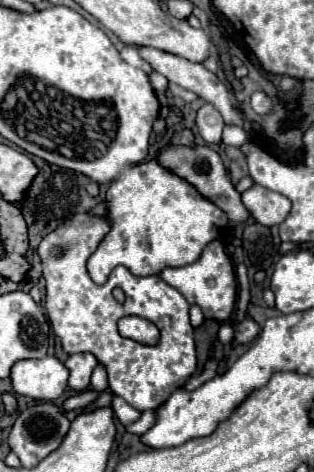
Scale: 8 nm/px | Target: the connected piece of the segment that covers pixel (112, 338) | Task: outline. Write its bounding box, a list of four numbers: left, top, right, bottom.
[38,213,196,411]

